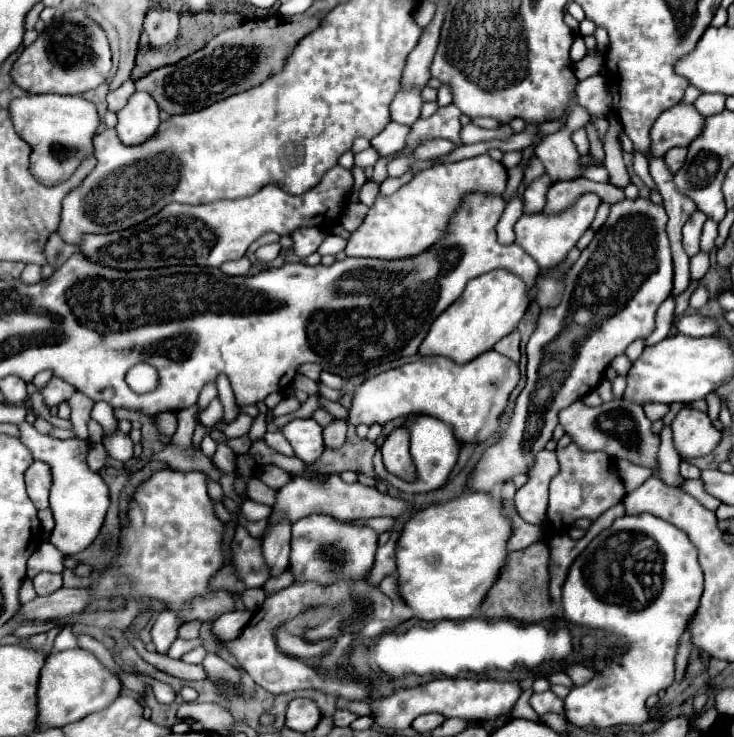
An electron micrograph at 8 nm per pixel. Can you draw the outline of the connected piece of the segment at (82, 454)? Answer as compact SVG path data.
M24 422L20 424L20 440L30 448L34 460L42 460L50 464L52 468L52 490L50 490L50 508L54 512L56 526L48 538L50 544L54 544L62 554L78 554L84 548L88 548L96 536L100 534L100 528L104 524L106 510L110 506L110 494L108 486L102 480L100 474L92 472L86 464L88 444L80 438L70 440L58 440L40 434L32 424Z

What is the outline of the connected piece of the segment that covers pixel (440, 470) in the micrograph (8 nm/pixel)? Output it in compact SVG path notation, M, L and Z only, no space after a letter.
M420 414L420 416L414 416L414 418L408 418L404 424L402 424L408 432L410 432L410 454L412 454L412 460L416 464L416 470L418 470L418 482L404 482L404 480L396 480L396 476L388 474L388 470L384 470L382 466L382 460L380 460L380 452L374 454L374 472L376 472L376 482L380 480L386 480L390 482L396 490L400 492L410 492L410 494L424 494L424 492L430 492L430 490L436 490L440 486L444 486L448 474L452 472L454 464L456 464L456 458L458 458L458 452L460 452L460 446L452 434L452 428L444 422L440 422L438 418L432 418L432 416L426 416L426 414Z

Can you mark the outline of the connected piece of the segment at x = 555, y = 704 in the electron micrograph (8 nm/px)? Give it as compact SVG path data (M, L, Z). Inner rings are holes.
M550 690L548 692L542 692L542 694L532 694L530 706L538 712L538 716L542 716L546 712L564 714L564 702L556 694L552 694Z

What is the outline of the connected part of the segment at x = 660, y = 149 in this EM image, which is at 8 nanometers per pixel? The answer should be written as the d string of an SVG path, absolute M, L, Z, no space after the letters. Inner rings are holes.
M676 104L664 110L650 130L652 146L648 154L662 156L674 146L688 146L704 130L704 116L692 104Z

